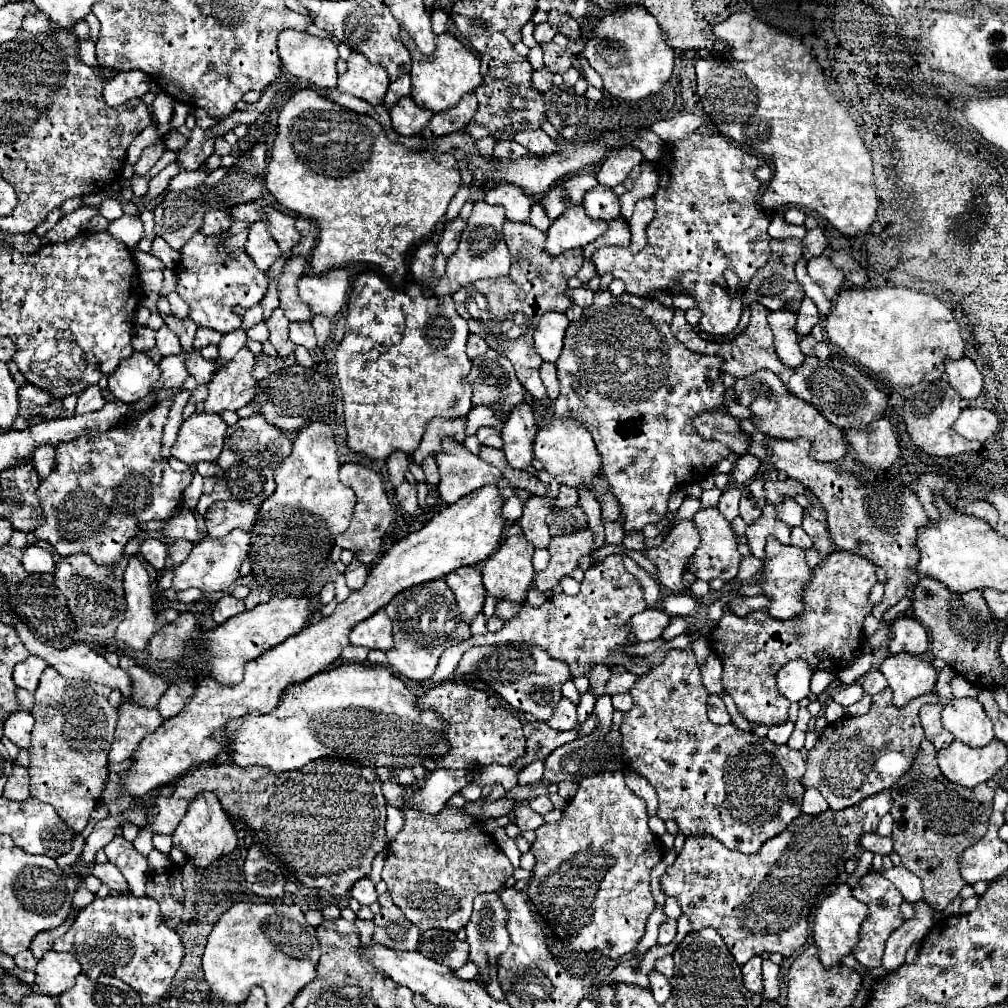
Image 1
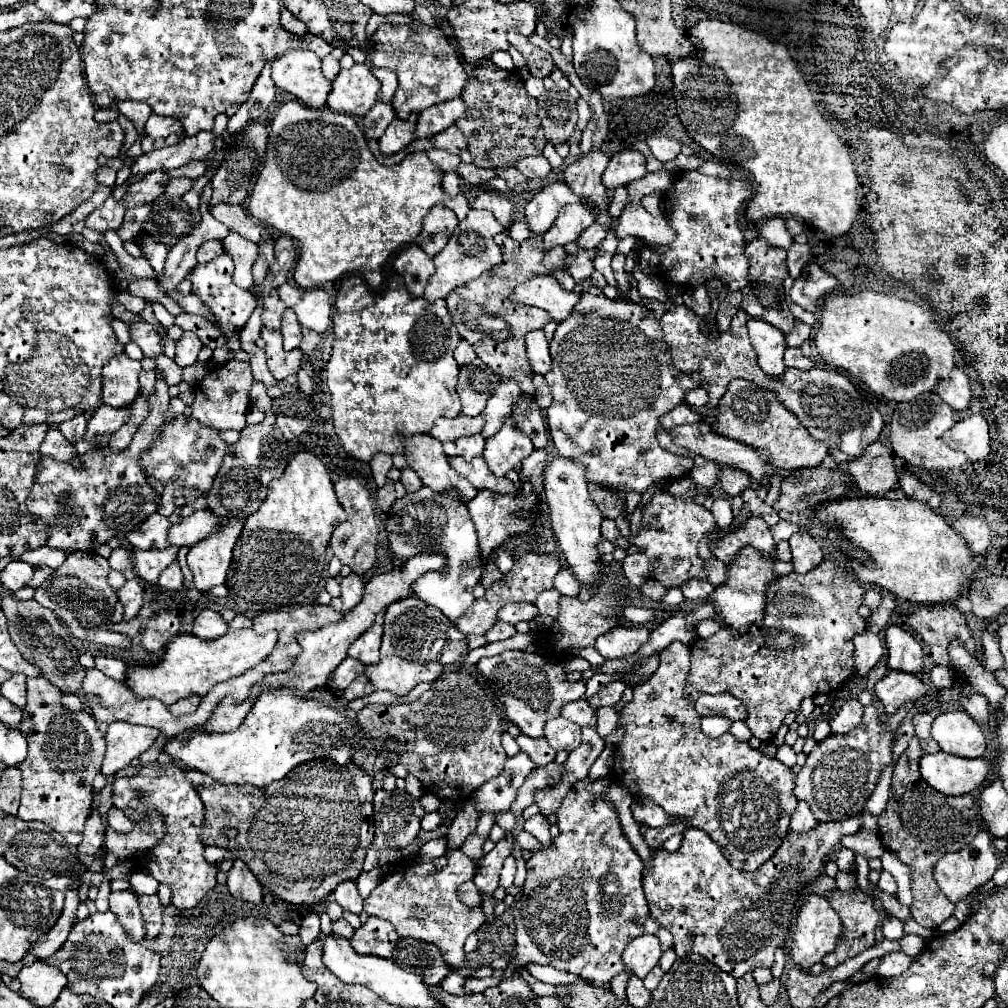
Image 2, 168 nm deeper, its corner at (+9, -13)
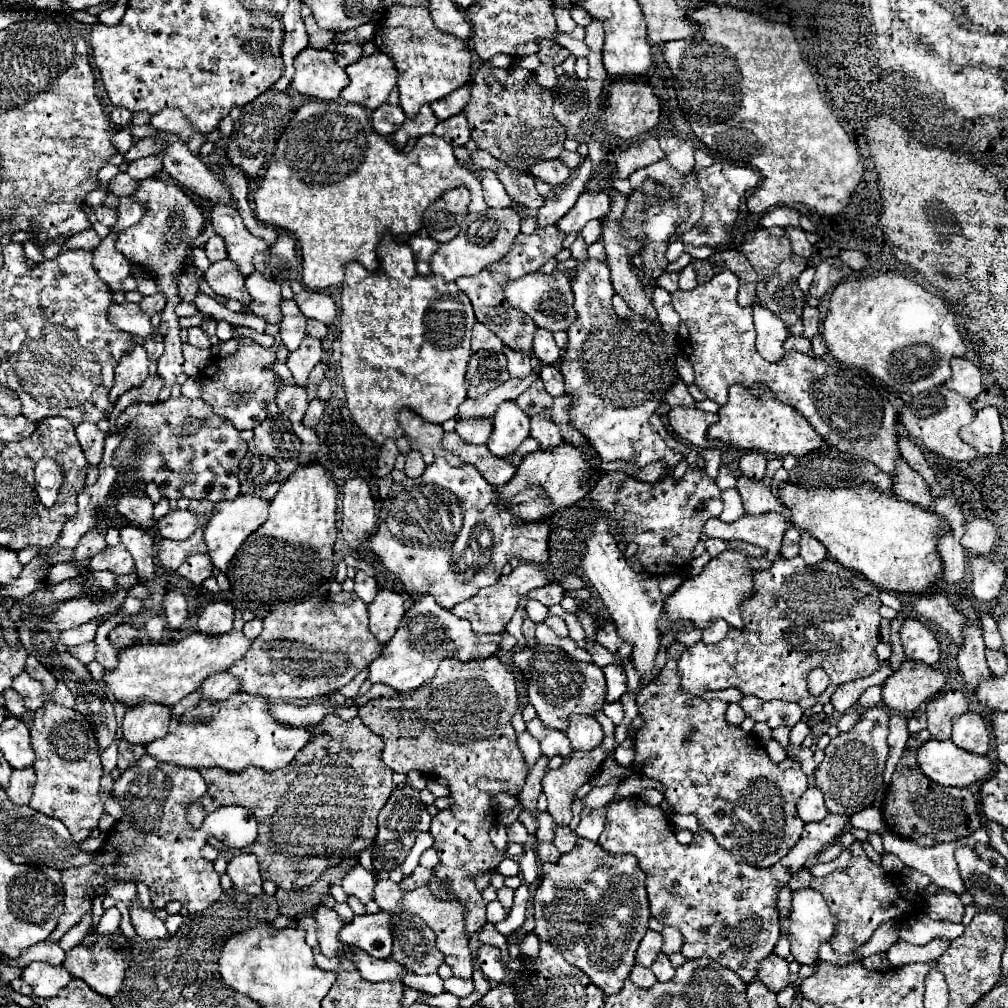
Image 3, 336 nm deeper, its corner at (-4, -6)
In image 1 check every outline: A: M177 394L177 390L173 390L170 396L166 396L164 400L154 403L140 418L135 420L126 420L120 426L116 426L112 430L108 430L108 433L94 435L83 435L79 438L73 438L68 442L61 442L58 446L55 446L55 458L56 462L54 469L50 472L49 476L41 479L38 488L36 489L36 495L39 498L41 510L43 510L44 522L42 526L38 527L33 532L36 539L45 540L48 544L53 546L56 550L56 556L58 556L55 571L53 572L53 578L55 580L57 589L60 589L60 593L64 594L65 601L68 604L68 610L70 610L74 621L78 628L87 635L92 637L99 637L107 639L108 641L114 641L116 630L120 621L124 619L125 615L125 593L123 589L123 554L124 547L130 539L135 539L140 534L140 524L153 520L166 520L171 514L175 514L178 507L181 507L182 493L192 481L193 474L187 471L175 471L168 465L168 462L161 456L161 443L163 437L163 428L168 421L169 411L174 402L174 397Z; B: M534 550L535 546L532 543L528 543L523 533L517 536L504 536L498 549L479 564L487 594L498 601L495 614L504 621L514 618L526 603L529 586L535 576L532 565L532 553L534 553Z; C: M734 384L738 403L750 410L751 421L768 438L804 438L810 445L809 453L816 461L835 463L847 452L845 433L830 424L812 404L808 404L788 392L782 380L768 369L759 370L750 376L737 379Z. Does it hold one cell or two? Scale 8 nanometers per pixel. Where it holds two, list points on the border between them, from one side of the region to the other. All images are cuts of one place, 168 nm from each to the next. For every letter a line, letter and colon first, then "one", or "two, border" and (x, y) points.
A: two, border (58, 557), (71, 553), (85, 552), (96, 562), (104, 565), (122, 562)
B: two, border (498, 601), (500, 599), (524, 601)
C: one

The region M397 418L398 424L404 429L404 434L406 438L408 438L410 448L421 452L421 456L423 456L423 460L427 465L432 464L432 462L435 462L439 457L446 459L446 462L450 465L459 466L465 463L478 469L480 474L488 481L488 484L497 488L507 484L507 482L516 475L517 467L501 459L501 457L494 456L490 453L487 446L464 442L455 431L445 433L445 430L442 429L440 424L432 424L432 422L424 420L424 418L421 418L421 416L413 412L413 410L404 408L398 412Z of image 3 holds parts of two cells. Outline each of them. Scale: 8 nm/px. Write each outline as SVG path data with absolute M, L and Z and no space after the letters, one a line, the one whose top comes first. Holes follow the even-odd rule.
M408 408L400 410L397 418L398 424L404 429L404 434L408 438L410 448L421 452L425 464L430 465L439 457L446 459L450 465L459 466L463 464L459 456L448 453L441 447L445 430L440 424L432 424Z
M444 433L441 447L448 453L462 459L462 463L474 466L488 481L488 484L500 488L516 475L517 467L501 457L496 457L485 445L474 445L460 439L458 433Z

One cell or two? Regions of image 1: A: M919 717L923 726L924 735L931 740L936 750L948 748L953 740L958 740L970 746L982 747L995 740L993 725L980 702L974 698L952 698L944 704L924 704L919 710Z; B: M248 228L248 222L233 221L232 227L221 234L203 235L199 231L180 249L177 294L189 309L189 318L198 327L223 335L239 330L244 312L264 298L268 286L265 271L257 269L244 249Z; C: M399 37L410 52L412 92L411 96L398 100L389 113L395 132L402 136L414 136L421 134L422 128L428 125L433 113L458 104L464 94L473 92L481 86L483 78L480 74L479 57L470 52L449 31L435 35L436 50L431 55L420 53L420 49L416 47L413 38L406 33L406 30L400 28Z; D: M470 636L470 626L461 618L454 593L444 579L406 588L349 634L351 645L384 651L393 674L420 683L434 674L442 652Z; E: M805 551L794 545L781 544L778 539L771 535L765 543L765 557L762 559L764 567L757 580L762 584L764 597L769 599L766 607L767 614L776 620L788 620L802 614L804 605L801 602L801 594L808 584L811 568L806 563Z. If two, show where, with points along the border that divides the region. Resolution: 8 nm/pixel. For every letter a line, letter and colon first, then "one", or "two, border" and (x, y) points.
A: two, border (943, 704), (940, 722), (955, 739)
B: one
C: two, border (411, 96), (418, 105), (427, 107), (433, 112)
D: two, border (385, 607), (385, 614), (392, 624), (393, 642), (393, 646), (385, 652)
E: one

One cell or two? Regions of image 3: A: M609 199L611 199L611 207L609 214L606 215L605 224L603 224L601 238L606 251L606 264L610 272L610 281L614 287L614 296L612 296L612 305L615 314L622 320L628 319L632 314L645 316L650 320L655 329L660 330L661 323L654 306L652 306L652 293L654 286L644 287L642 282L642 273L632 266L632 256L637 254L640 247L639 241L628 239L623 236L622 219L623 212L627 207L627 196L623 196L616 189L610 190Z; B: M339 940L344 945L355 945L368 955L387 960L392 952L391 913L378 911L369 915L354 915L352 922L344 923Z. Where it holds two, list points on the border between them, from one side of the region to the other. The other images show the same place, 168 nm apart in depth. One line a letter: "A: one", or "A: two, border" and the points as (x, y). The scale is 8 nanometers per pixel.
A: two, border (615, 293), (625, 303), (633, 313)
B: one

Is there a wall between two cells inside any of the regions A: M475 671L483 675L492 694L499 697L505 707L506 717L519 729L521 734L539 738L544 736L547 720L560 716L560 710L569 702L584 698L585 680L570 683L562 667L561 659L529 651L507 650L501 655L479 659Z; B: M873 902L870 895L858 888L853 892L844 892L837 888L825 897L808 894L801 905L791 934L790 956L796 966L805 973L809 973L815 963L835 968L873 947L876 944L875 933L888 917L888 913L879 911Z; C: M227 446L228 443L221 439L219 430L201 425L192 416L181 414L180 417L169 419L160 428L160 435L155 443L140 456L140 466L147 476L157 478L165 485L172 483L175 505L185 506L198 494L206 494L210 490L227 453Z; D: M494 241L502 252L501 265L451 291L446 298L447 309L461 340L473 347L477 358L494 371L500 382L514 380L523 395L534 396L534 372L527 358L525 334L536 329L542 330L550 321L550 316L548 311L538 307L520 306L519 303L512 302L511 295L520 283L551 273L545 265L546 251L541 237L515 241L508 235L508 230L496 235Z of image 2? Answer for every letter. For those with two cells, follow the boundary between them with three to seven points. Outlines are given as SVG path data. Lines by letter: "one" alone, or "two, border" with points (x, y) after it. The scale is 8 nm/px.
A: one
B: two, border (826, 896), (841, 921), (842, 935), (834, 949), (822, 962)
C: one
D: one

